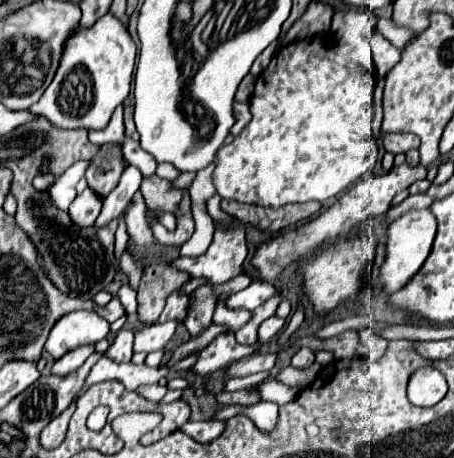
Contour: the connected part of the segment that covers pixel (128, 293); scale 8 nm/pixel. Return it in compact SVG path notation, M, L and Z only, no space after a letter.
M122 285L120 291L118 291L118 299L120 299L120 303L124 305L124 309L126 309L126 313L128 313L128 325L126 325L126 327L130 327L130 323L134 323L134 327L136 327L136 325L138 325L138 301L136 301L136 291L134 291L130 285Z

